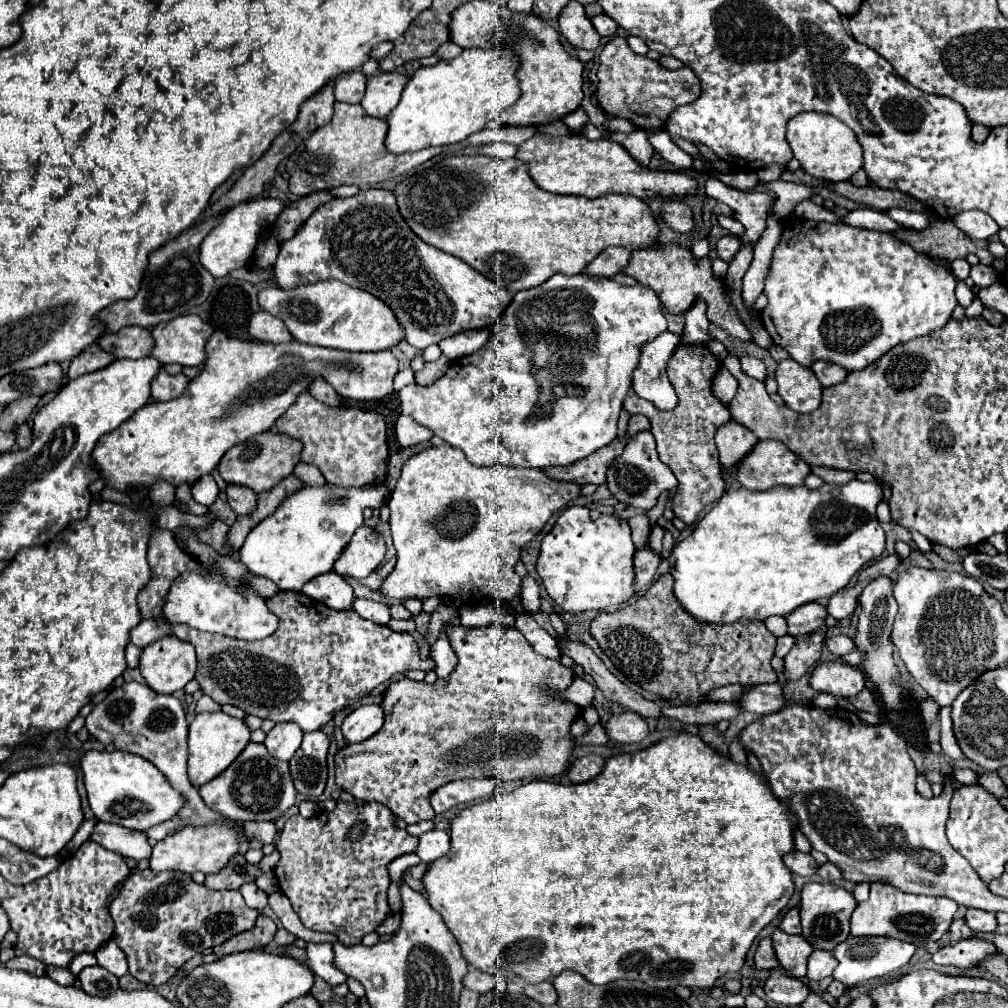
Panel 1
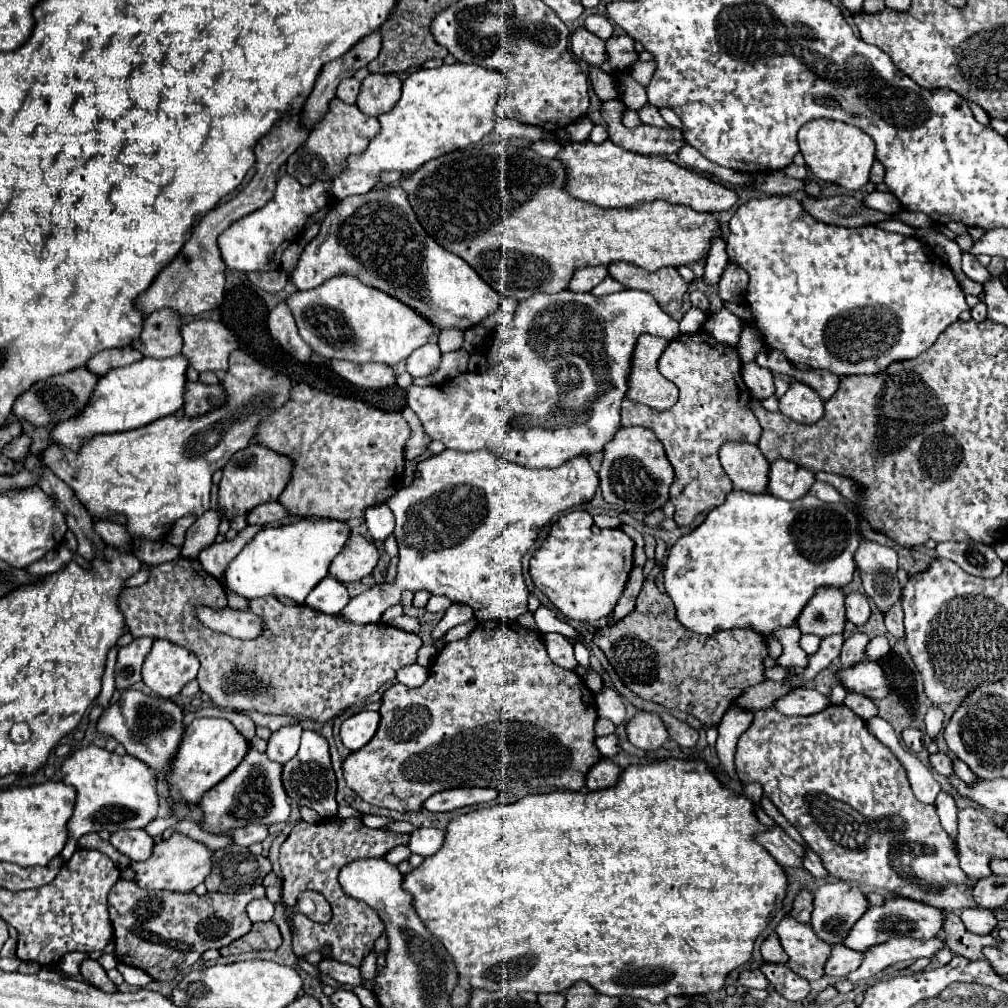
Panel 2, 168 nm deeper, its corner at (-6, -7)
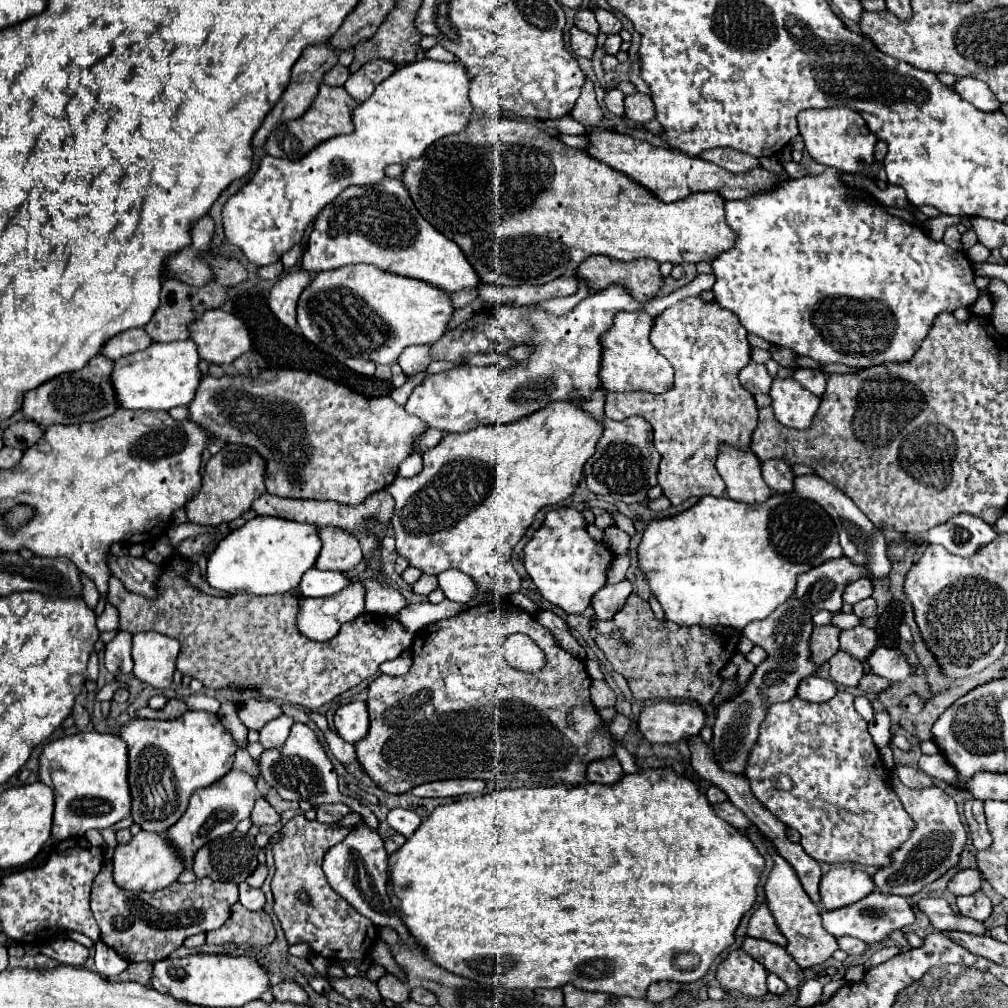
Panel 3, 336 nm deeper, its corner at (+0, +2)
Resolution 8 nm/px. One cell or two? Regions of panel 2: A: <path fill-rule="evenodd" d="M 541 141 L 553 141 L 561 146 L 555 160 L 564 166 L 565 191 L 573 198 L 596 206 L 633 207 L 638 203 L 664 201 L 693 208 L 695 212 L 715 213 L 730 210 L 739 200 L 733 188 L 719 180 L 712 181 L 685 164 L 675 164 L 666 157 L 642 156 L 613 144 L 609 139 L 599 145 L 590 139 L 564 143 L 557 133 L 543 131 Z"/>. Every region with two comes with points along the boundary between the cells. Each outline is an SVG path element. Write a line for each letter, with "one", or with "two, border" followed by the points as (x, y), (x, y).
A: one

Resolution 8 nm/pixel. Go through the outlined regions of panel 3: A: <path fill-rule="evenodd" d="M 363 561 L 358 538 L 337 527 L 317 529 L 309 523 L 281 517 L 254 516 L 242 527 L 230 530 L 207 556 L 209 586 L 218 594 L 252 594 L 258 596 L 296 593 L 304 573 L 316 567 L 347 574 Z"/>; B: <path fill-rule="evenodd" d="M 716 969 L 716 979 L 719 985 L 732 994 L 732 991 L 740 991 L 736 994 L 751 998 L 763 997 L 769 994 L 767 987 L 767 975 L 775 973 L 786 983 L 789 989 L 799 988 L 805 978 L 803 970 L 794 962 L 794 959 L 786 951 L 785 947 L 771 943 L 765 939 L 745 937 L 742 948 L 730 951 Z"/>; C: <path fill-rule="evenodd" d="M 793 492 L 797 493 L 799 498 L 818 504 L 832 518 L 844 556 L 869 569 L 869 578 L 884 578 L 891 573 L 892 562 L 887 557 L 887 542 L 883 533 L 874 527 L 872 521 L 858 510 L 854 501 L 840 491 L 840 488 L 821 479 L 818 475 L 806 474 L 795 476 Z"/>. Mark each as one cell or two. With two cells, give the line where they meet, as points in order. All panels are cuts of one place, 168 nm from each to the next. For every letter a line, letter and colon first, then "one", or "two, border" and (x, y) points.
A: two, border (318, 529), (316, 532), (321, 540), (321, 548), (315, 559), (315, 565)
B: two, border (740, 948), (755, 958), (769, 972)
C: one

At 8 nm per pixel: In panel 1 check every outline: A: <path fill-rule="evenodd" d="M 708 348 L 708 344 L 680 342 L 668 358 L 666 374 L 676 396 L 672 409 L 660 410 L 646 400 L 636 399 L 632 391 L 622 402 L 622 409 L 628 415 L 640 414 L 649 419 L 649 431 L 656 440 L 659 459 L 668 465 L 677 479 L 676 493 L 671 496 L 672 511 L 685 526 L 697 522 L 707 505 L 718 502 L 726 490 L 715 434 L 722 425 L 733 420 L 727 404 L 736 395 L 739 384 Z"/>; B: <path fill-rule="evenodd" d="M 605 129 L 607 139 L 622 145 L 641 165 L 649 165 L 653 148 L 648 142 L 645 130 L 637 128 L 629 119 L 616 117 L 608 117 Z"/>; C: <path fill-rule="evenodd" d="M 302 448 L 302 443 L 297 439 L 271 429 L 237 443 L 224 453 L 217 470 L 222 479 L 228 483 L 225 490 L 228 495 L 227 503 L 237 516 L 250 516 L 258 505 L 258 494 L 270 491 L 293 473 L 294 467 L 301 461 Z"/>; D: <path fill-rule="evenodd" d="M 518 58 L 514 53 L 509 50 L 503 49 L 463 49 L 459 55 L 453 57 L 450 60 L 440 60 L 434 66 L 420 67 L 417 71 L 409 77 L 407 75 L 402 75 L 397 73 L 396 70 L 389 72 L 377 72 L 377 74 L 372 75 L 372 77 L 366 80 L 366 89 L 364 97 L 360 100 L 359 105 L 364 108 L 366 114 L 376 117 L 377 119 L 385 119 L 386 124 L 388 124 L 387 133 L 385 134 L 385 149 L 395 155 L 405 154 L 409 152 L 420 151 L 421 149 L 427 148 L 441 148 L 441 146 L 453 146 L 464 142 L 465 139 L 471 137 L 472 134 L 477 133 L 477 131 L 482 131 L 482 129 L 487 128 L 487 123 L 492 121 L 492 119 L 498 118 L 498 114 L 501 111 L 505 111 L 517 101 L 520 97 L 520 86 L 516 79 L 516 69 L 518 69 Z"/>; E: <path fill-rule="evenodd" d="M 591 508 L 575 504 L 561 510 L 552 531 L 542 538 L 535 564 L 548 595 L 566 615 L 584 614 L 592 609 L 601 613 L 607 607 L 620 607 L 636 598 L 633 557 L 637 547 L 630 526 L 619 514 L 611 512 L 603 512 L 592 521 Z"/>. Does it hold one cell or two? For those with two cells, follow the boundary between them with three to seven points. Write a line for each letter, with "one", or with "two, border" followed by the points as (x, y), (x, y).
A: two, border (721, 365), (712, 379), (712, 391), (726, 404)
B: two, border (637, 129), (631, 132), (606, 131)
C: two, border (228, 484), (248, 486), (257, 494)
D: two, border (409, 77), (400, 93), (399, 100), (384, 118)
E: one

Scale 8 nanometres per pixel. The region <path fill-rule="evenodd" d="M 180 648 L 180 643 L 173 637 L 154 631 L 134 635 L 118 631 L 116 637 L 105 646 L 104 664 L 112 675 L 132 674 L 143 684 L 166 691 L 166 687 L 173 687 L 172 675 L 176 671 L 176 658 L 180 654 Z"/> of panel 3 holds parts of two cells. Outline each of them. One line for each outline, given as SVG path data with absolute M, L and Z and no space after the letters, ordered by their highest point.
M118 631L116 637L106 644L104 664L112 675L132 674L132 639L133 635L130 632Z
M147 631L136 633L133 635L132 639L132 660L134 662L132 675L137 677L140 682L145 685L151 685L152 687L161 689L166 691L166 687L173 687L172 675L174 675L174 671L176 671L176 658L178 658L178 654L180 654L180 643L174 639L173 637L169 637L168 635L161 635L160 633L156 633L154 631Z

